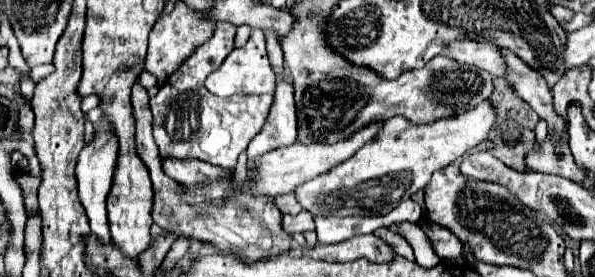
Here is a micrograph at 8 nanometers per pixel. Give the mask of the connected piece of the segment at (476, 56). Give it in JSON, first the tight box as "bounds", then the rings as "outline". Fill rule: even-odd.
{"bounds":[449,39,507,77],"outline":[[[465,39],[449,47],[449,57],[457,59],[459,63],[469,63],[477,69],[485,69],[495,77],[505,77],[507,73],[507,63],[501,53],[501,47],[493,43],[477,43],[477,41]]]}

